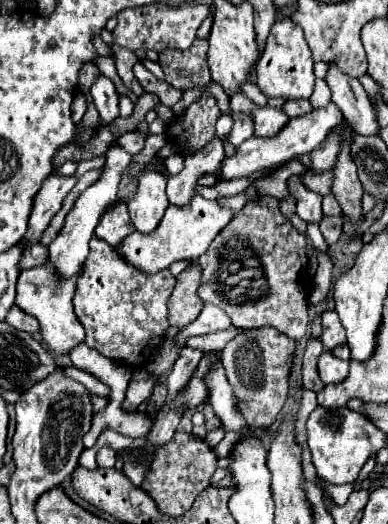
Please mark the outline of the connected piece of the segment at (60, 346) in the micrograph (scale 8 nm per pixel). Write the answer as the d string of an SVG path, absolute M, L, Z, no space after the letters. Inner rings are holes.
M52 263L22 271L18 277L16 305L22 311L26 311L28 315L38 319L40 335L42 335L44 343L48 345L48 349L54 351L56 355L68 355L72 351L72 347L84 343L84 327L78 321L74 307L72 307L74 287L76 287L76 279L68 279L64 283L60 283L60 279L56 279L56 273L52 271Z

